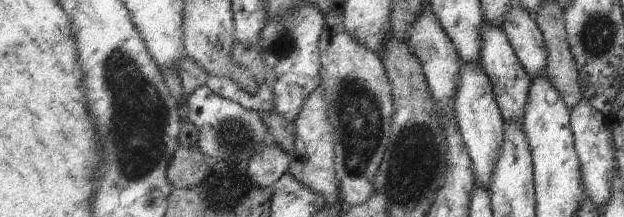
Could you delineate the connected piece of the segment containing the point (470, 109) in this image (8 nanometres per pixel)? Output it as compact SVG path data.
M463 64L456 112L459 129L474 163L476 183L489 187L495 166L502 154L506 121L495 97L494 85L479 64Z

